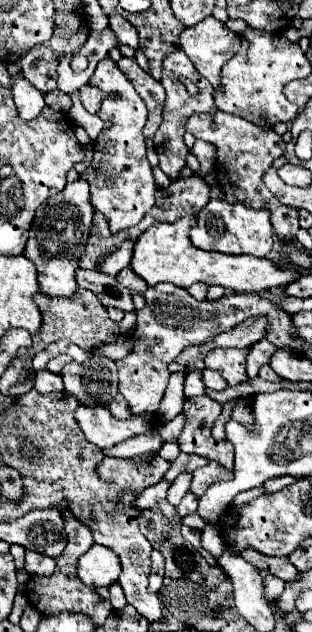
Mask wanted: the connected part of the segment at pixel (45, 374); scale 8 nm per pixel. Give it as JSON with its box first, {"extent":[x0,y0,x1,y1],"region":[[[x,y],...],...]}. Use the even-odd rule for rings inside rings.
{"extent":[35,371,63,393],"region":[[[39,371],[37,373],[37,381],[35,381],[35,389],[39,393],[51,393],[51,391],[63,391],[63,381],[59,375],[49,373],[49,371]]]}

